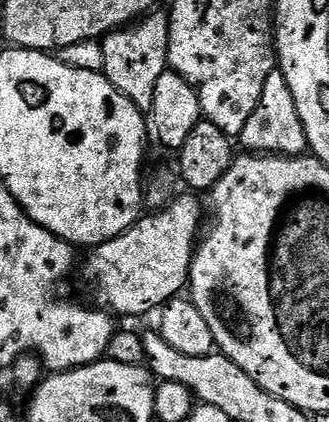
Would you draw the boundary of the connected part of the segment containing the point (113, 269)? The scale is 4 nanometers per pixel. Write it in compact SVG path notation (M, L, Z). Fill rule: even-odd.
M189 192L182 198L174 197L168 205L138 218L127 232L107 240L102 246L92 247L88 251L89 259L79 266L85 294L90 298L86 299L94 307L120 316L149 314L178 297L189 285L193 252L203 230L201 202L197 198L200 197Z

